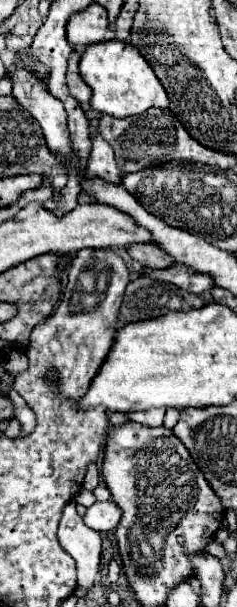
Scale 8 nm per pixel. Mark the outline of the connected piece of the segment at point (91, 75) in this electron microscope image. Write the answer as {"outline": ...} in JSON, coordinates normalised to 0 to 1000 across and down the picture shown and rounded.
{"outline":[[[498,64],[371,74],[338,97],[338,124],[388,147],[388,180],[481,193],[591,189],[641,176],[709,176],[717,163],[591,84]]]}

